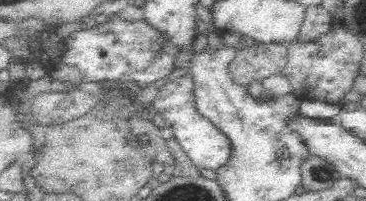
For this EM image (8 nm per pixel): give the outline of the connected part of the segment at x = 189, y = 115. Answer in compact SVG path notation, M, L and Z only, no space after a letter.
M182 72L174 73L172 76L165 79L165 83L161 88L158 88L158 95L153 101L152 110L162 115L166 122L166 126L173 130L177 142L181 145L186 154L191 158L193 166L201 169L208 168L214 171L223 168L229 164L231 156L233 156L233 141L227 133L223 133L221 127L213 124L209 117L199 113L195 104L194 82L189 72L182 75Z

